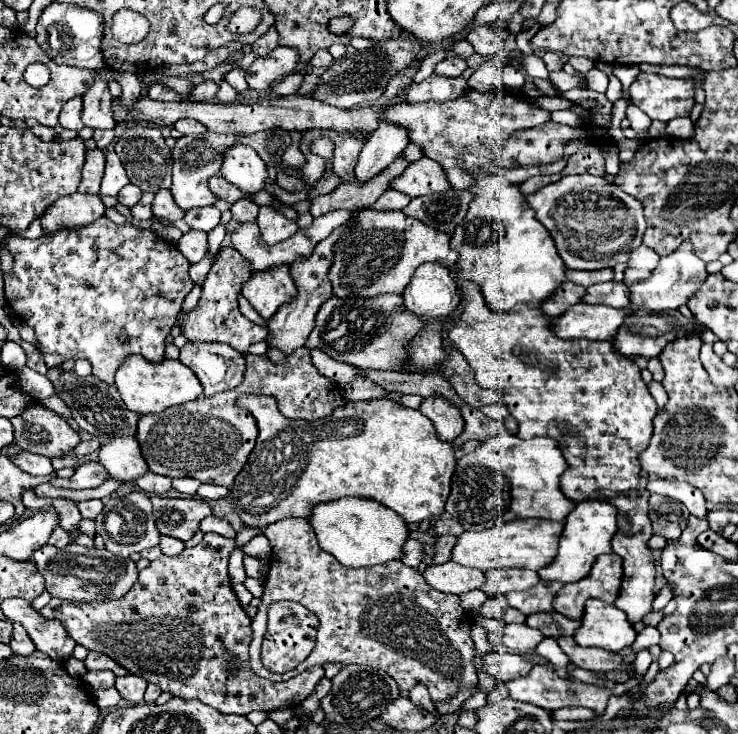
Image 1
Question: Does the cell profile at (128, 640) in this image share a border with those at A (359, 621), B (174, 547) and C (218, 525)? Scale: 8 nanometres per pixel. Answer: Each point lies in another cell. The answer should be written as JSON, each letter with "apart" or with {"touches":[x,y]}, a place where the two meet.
{"A":{"touches":[267,678]},"B":{"touches":[173,555]},"C":{"touches":[219,534]}}

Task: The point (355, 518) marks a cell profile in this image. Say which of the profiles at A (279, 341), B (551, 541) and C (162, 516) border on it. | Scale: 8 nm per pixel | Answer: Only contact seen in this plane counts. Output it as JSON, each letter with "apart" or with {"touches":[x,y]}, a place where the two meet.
{"A":"apart","B":"apart","C":"apart"}

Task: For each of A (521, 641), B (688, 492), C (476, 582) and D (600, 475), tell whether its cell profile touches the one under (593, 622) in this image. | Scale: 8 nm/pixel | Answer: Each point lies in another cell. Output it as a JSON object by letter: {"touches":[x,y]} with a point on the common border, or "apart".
{"A":"apart","B":"apart","C":"apart","D":{"touches":[624,613]}}

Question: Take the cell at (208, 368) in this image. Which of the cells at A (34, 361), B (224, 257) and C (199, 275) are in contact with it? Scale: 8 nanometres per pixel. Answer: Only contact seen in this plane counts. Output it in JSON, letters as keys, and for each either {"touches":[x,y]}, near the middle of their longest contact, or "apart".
{"A":"apart","B":{"touches":[219,342]},"C":"apart"}

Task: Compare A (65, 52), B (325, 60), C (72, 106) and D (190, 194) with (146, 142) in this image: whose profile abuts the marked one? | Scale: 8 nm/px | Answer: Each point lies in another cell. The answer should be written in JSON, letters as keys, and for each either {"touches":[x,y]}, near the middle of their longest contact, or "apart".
{"A":"apart","B":"apart","C":"apart","D":{"touches":[171,169]}}

